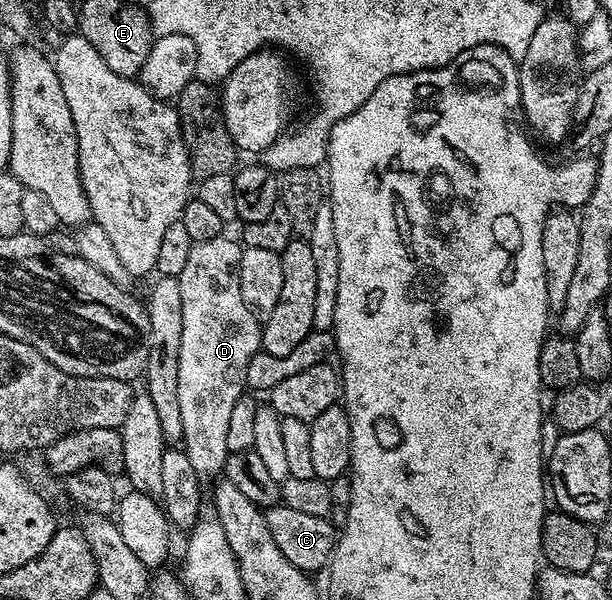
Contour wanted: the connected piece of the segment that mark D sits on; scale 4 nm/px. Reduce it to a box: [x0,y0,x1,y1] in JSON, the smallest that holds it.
[177,234,262,478]

